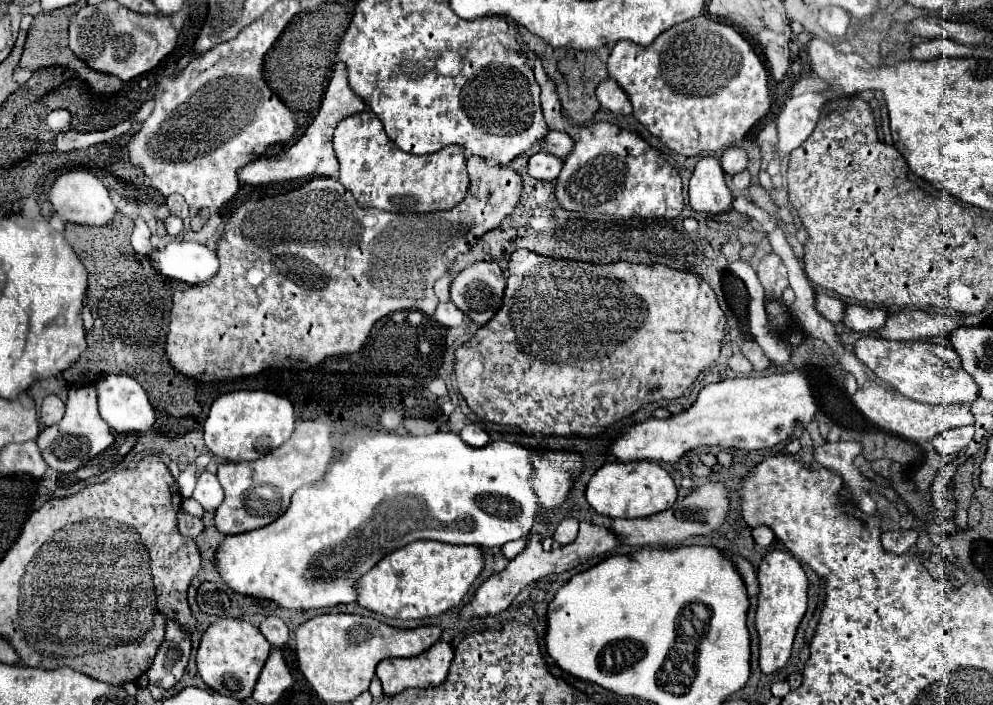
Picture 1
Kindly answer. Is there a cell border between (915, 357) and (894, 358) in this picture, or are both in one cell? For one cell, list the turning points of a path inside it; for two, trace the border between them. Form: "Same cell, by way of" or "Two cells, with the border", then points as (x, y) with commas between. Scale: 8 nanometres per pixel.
Same cell, by way of (902, 351)

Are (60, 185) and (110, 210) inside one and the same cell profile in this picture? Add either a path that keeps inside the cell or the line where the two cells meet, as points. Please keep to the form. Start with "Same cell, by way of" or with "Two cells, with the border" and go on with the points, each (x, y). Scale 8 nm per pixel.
Same cell, by way of (106, 213)

